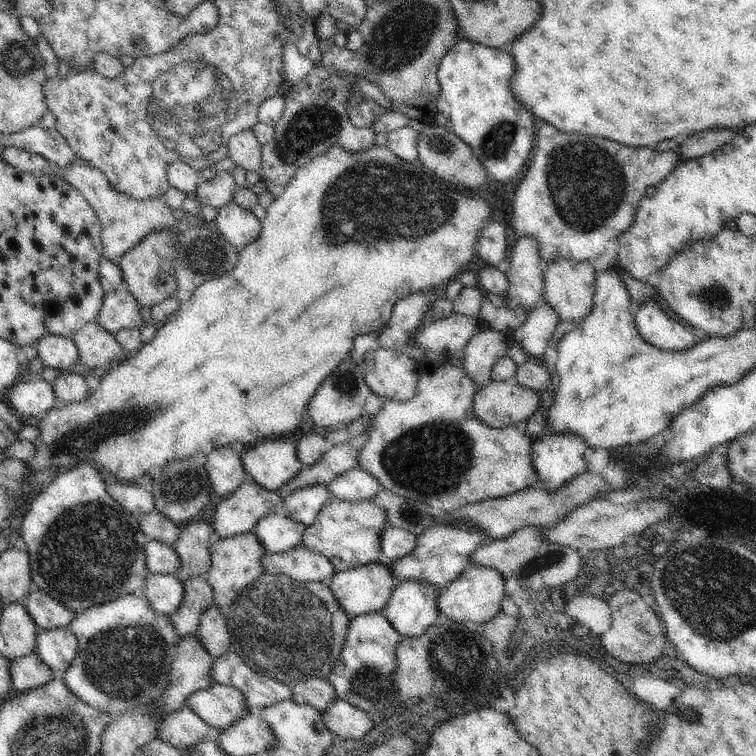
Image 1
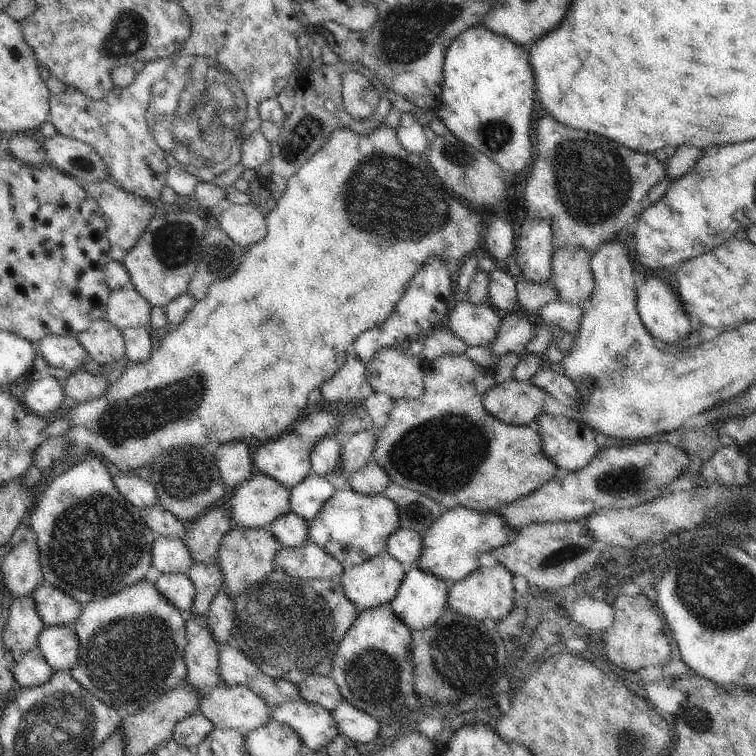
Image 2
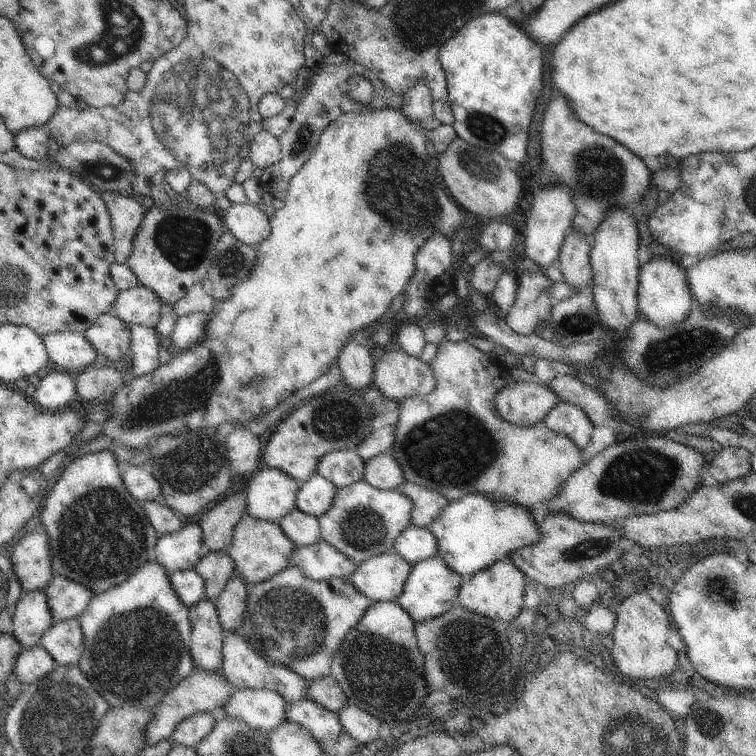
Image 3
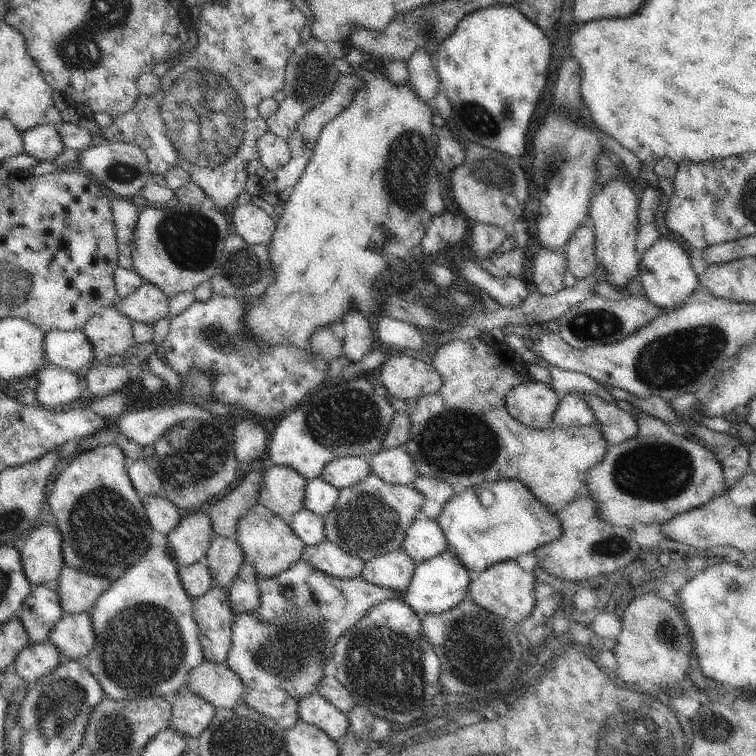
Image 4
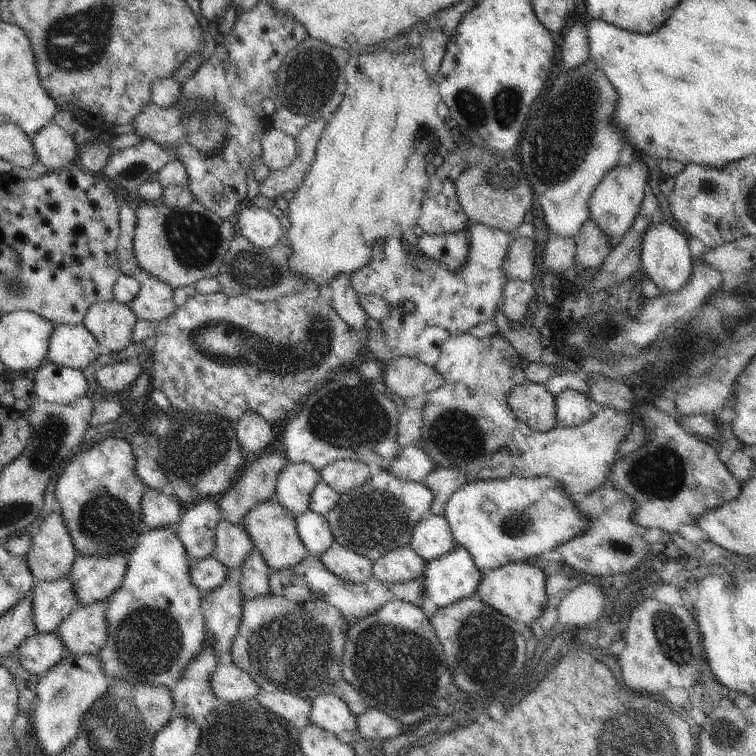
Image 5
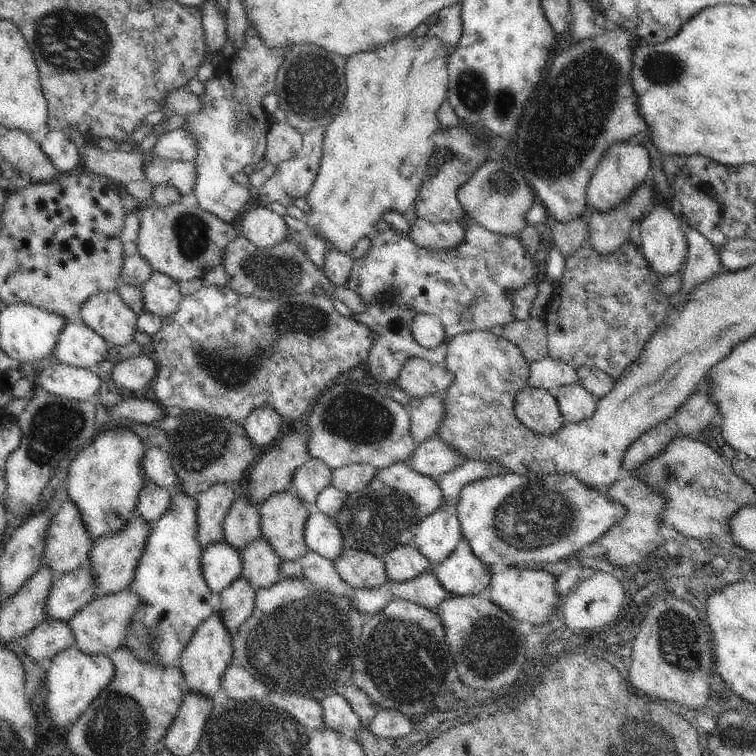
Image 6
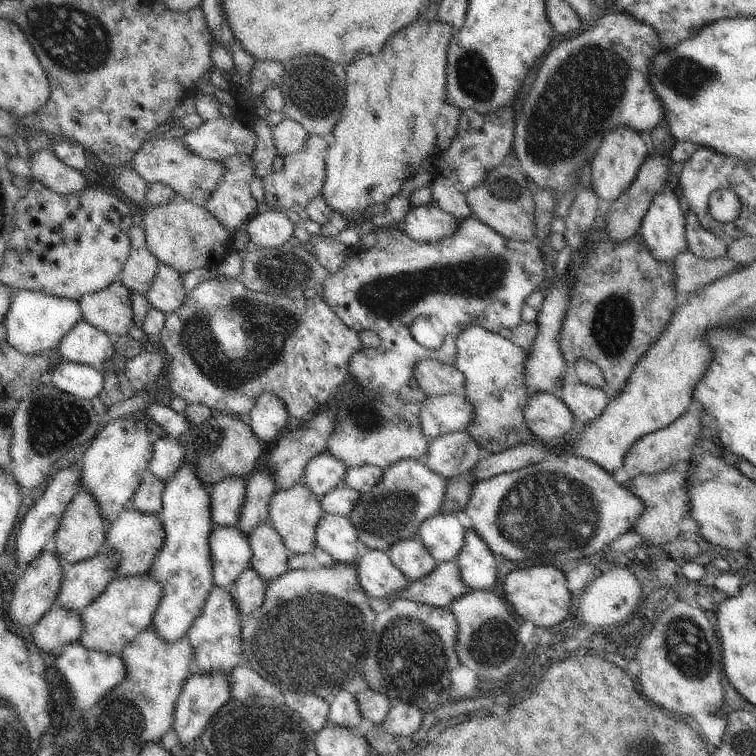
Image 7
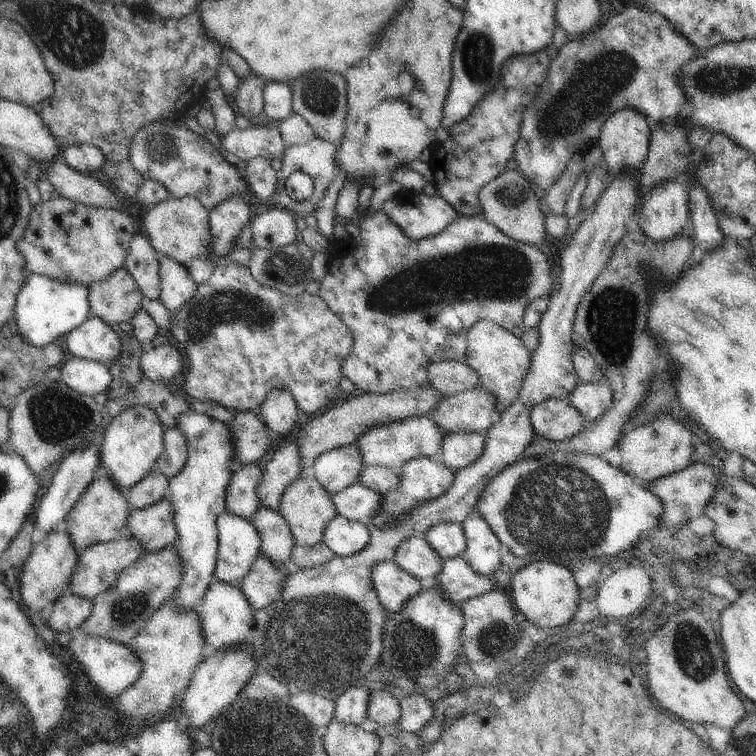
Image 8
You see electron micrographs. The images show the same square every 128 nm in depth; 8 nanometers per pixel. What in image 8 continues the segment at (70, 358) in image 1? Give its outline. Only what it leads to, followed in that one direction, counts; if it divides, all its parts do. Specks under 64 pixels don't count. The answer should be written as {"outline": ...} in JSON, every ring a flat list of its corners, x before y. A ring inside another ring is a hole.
{"outline":[[90,317,67,334,69,356,109,363,120,354,120,339,116,328,98,317]]}

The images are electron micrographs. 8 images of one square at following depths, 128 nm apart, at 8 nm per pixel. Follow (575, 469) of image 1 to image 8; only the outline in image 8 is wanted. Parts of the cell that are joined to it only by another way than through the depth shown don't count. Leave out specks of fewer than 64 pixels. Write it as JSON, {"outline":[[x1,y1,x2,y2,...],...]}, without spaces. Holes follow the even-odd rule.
{"outline":[[606,380,596,383,578,381,572,394,568,396,568,402,580,412,588,422,600,418,608,412,612,406,614,392]]}

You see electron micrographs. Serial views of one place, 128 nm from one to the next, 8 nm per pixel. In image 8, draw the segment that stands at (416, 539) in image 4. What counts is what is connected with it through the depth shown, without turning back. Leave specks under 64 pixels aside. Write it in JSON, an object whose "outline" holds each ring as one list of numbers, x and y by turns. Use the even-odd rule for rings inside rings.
{"outline":[[438,522,426,532,424,538,444,561,459,557,467,547,463,523]]}

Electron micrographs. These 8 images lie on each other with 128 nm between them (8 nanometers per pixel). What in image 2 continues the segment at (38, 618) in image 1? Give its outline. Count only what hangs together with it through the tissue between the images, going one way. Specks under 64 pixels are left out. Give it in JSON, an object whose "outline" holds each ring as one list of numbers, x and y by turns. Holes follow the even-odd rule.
{"outline":[[40,583,32,594,36,602,36,612,44,626,72,625,80,616,83,607,72,596,64,594,60,588]]}

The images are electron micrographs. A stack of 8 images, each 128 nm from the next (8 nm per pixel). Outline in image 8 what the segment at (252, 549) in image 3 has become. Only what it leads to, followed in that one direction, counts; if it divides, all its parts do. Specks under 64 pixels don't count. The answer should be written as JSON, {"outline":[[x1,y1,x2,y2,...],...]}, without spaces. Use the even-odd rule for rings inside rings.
{"outline":[[310,473,301,476,296,479,296,482,286,487,278,510,286,518,286,522,290,524,290,532,292,532,294,542,298,546,314,546,322,541,326,526,332,518,338,515,338,510,332,502,332,494,326,492]]}

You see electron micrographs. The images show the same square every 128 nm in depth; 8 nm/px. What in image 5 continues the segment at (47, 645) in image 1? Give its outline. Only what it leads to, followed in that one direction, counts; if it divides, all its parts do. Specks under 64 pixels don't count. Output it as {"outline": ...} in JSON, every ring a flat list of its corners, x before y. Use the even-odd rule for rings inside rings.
{"outline":[[109,600,80,607,57,629,57,636,70,655,98,655,107,642,105,613]]}

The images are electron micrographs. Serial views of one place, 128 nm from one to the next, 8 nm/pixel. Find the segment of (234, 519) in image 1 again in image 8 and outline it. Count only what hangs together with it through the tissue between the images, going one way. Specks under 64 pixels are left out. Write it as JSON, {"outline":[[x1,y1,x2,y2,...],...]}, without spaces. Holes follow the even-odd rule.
{"outline":[[352,443,318,456,310,474,333,495,355,483,362,474,362,468,362,450,358,444]]}

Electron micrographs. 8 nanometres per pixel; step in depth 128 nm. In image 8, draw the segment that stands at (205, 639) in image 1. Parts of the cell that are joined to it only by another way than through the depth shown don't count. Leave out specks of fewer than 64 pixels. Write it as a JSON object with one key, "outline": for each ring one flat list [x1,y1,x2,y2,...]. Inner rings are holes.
{"outline":[[260,507,252,517,252,524,260,534,260,554,268,556,278,566,291,566,291,550,295,547,290,524,280,510]]}

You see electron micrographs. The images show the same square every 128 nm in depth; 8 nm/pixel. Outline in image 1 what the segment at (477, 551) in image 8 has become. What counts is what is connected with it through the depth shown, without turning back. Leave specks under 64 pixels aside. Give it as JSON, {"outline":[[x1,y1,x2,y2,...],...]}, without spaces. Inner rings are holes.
{"outline":[[405,581,392,592,382,614,403,639,420,637,438,618,438,596,438,590,427,583]]}

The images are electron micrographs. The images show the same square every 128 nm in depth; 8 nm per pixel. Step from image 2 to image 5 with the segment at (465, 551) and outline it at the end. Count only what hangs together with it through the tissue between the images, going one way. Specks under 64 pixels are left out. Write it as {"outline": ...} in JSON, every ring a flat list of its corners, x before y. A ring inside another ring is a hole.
{"outline":[[512,476,508,479,467,482,463,488,460,488,460,490,458,490,455,494,452,494,452,497,447,501,443,516,451,529,453,540,457,543,457,546,468,550,468,553,472,556,476,569,482,574,482,576,486,576,486,574,489,574,492,570,504,567,506,564,525,563,525,561,529,558,534,560,542,553,549,553,553,550,557,550,557,548,561,545,581,536,589,525,587,517,577,510,577,504,572,503,569,500,569,497,561,490,561,485,556,480,550,479,549,477]]}

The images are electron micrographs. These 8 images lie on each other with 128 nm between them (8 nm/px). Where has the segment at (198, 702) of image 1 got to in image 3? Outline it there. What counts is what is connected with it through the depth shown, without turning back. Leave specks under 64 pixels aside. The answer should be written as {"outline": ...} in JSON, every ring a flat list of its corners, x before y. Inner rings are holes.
{"outline":[[235,689,228,702,217,709,218,717,230,716,246,722,254,730,270,733,286,722,288,706,282,695,270,689]]}

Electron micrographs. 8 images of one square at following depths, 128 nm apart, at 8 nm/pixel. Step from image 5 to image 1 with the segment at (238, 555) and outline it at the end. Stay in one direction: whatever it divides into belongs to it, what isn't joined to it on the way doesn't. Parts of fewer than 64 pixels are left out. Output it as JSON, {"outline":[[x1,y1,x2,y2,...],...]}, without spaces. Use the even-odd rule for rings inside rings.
{"outline":[[207,574,190,578,183,584,181,606,169,616,178,640,196,635,202,614,213,604,213,591,208,585]]}

